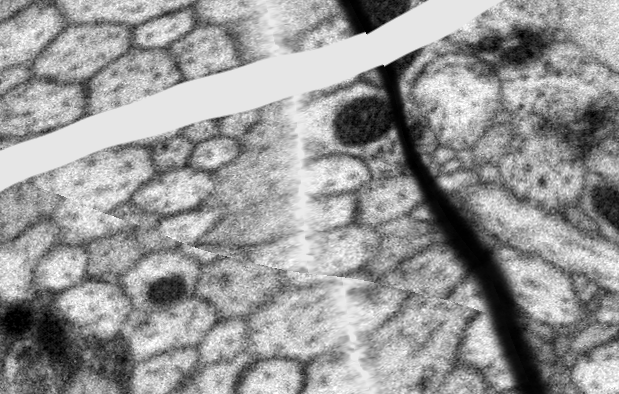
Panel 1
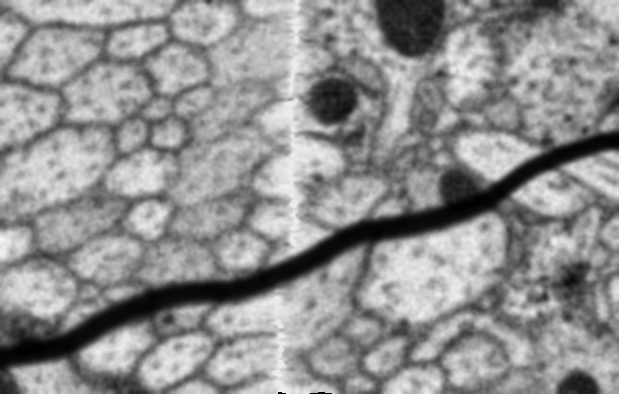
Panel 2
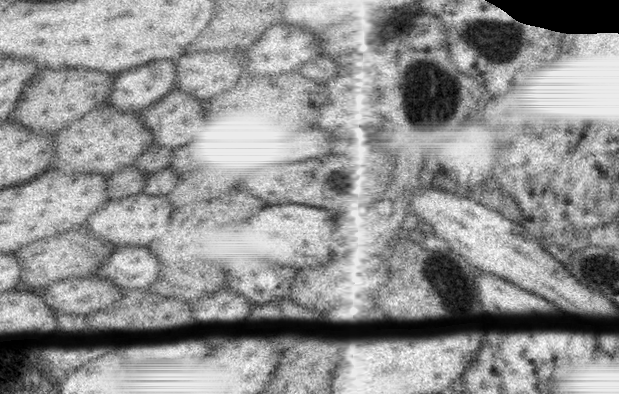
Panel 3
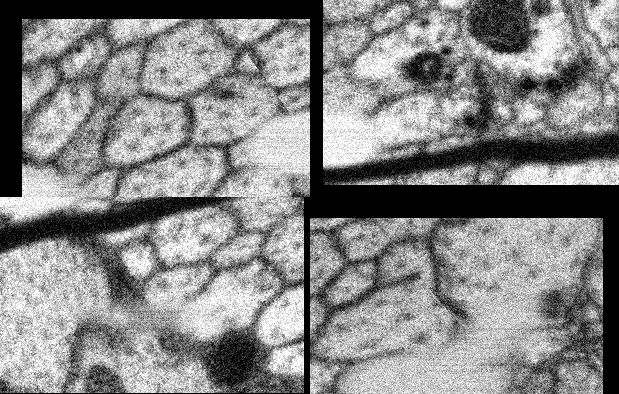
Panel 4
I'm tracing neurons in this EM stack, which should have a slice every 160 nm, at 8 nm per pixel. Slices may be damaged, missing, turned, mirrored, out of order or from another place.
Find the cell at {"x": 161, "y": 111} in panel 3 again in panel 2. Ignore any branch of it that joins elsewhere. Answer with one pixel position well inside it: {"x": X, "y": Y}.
{"x": 178, "y": 66}

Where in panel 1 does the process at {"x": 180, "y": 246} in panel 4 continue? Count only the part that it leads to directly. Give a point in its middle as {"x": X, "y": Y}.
{"x": 185, "y": 324}

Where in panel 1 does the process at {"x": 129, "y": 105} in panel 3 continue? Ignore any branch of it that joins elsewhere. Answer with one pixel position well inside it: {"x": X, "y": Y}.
{"x": 159, "y": 33}

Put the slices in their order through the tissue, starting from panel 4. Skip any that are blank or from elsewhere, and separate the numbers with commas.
4, 1, 2, 3

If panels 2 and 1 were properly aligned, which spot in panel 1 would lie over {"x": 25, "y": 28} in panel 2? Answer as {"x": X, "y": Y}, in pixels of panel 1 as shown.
{"x": 31, "y": 43}

